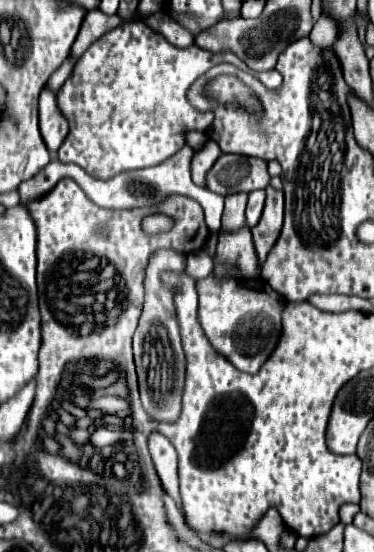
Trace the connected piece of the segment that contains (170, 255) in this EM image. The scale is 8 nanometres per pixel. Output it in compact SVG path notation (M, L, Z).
M172 248L156 250L150 256L146 278L144 278L144 290L146 290L144 308L142 308L142 316L140 316L136 334L134 334L134 362L136 362L136 372L138 372L140 398L142 398L144 410L160 422L174 422L178 418L182 386L184 386L184 370L186 370L172 294L160 282L160 274L168 270L182 272L184 266L186 266L184 254L178 254Z

